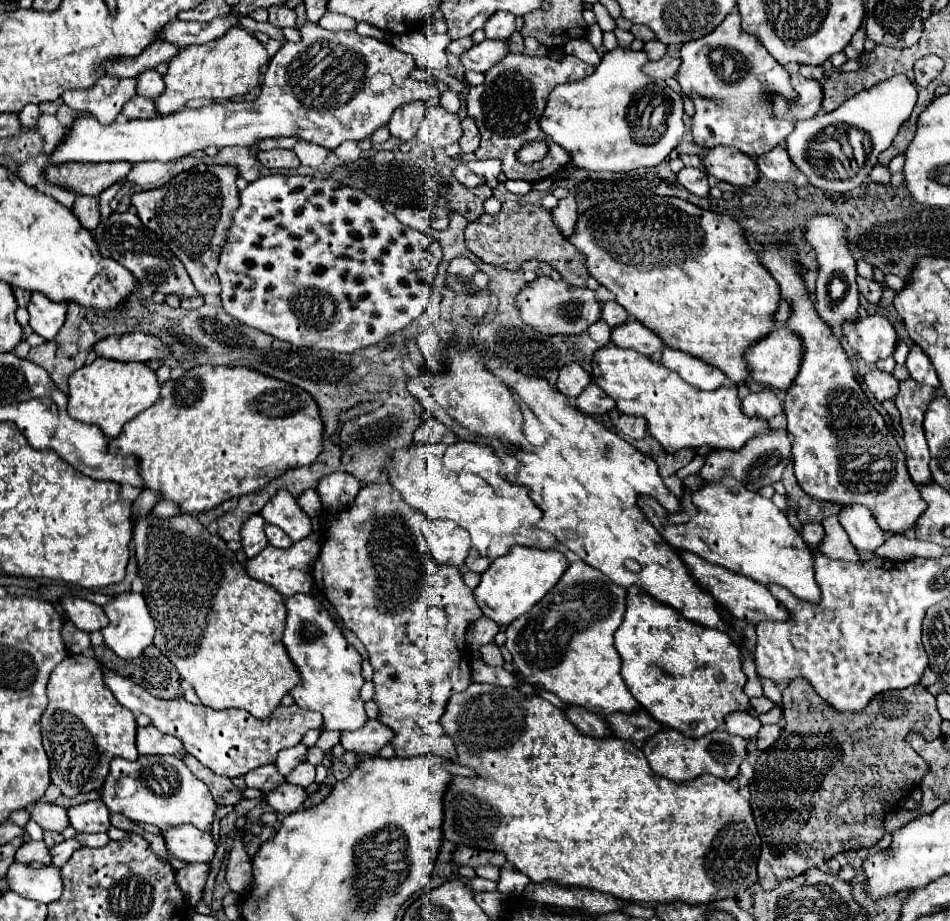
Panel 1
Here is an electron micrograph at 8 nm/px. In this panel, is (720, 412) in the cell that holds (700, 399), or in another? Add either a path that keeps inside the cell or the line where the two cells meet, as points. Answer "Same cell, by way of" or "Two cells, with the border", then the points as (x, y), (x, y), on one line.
Same cell, by way of (713, 399)

